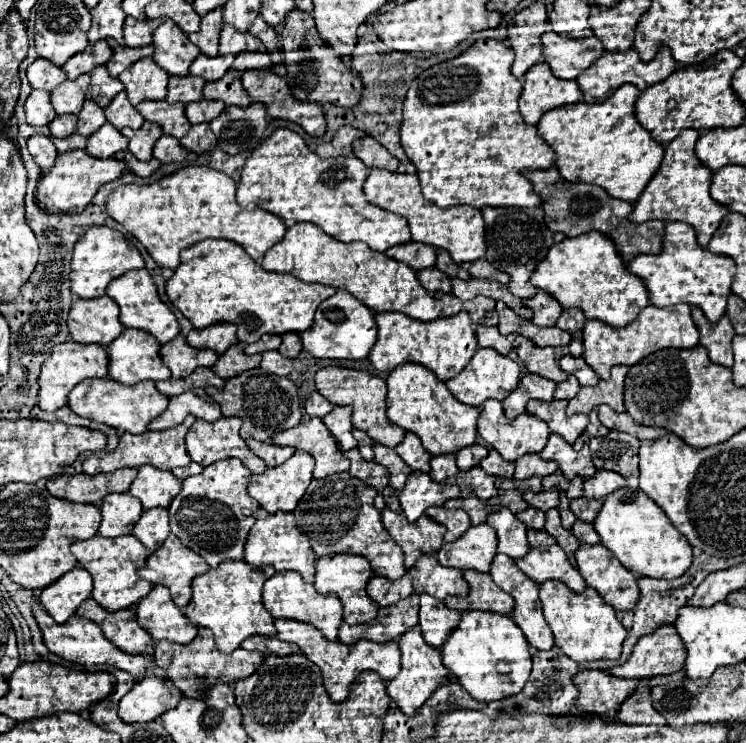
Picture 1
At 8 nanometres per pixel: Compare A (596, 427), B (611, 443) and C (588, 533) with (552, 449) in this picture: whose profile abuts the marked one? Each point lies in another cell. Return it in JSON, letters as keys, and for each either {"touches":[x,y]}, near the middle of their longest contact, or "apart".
{"A":{"touches":[580,448]},"B":{"touches":[591,457]},"C":"apart"}

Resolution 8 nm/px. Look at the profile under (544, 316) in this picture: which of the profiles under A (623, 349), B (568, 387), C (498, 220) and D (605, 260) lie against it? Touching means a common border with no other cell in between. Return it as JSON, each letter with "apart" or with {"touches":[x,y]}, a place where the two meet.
{"A":"apart","B":"apart","C":{"touches":[531,296]},"D":{"touches":[551,296]}}

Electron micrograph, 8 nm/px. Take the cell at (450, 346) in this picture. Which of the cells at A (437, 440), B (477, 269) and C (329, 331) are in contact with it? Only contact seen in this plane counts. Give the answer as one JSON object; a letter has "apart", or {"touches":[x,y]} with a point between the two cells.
{"A":{"touches":[423,366]},"B":"apart","C":{"touches":[376,336]}}

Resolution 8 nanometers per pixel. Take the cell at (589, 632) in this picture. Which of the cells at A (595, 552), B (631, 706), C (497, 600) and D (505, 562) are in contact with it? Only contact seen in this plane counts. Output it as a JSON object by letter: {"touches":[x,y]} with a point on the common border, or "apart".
{"A":{"touches":[602,597]},"B":"apart","C":"apart","D":{"touches":[543,616]}}

